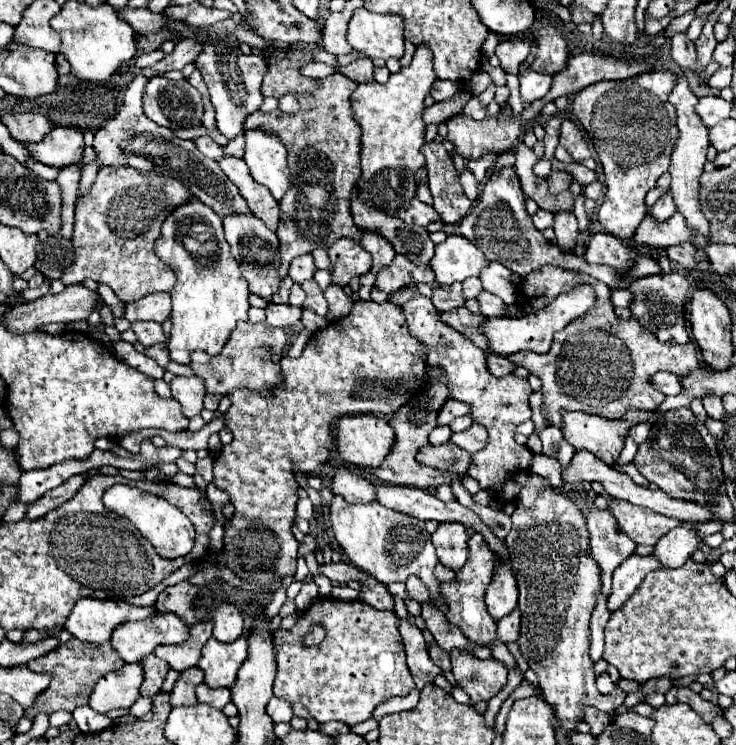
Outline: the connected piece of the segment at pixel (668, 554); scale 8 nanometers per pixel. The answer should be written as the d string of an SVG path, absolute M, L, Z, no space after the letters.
M682 522L680 528L672 528L666 536L662 536L652 552L652 556L664 568L682 566L698 548L702 546L702 538L698 536L698 524Z

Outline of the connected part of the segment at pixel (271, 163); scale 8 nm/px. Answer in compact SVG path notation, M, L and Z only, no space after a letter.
M250 130L246 132L244 162L248 164L252 178L264 184L280 202L290 188L292 178L286 162L284 144L276 136L264 134L262 130Z

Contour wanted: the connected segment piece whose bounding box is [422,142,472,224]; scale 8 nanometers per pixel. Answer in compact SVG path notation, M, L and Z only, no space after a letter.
M440 142L424 144L422 154L426 158L428 186L434 196L434 210L442 216L444 224L460 222L472 208L472 202L466 198L458 182L450 154Z

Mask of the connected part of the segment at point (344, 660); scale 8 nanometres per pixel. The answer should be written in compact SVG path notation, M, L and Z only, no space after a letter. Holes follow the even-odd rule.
M318 598L314 604L302 614L302 618L294 624L292 630L276 630L274 632L274 650L278 662L278 674L274 680L274 696L288 700L290 704L304 704L312 718L318 724L338 720L348 726L364 722L372 716L374 708L392 698L392 696L408 696L414 690L414 680L406 666L406 654L402 646L402 638L398 632L398 618L394 610L376 610L360 600L334 600L334 598ZM314 624L322 624L326 630L326 638L316 646L304 646L302 640L310 632Z

